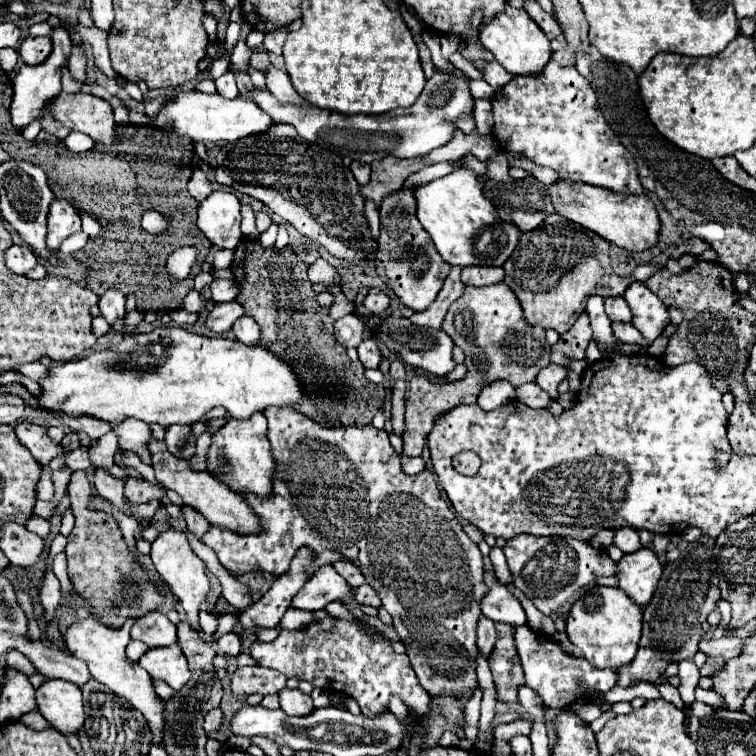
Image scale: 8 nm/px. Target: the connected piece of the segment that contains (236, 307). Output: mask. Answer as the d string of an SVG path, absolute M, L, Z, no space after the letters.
M237 301L229 303L217 303L211 313L207 315L205 325L215 333L225 333L233 327L233 323L243 315L243 307Z

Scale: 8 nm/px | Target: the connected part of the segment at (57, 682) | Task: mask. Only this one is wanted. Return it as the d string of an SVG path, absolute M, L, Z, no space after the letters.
M49 679L37 689L41 715L63 735L77 735L85 723L81 689L61 679Z

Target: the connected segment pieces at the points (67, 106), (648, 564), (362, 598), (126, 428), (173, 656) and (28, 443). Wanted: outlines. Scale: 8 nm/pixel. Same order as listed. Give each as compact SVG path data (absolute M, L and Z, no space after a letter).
M59 93L49 101L49 113L67 129L87 133L97 143L115 141L113 107L89 93Z
M641 547L635 553L623 555L621 561L617 563L619 587L639 607L645 607L647 599L651 599L651 595L659 583L661 571L663 571L663 565L657 559L657 555L651 549Z
M365 583L365 585L357 587L357 591L355 591L355 595L353 595L353 597L355 597L361 605L371 605L371 607L379 607L379 605L381 605L377 591L375 591L369 583Z
M125 419L113 425L113 433L119 437L119 449L135 451L143 457L143 461L151 463L147 451L147 439L151 437L151 431L147 423L141 423L137 419Z
M171 645L171 647L155 647L149 649L141 659L139 665L153 677L153 679L161 679L165 681L169 687L173 687L175 691L181 691L189 679L191 679L191 671L187 667L187 659L181 653L179 645Z
M21 421L15 425L15 433L19 437L19 441L33 453L33 457L41 463L47 465L55 455L63 453L61 445L55 445L49 437L45 427L33 425L29 421Z

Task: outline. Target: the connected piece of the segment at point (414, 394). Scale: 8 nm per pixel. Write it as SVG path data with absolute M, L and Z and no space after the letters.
M493 283L485 287L465 287L465 293L449 307L443 331L451 335L453 343L463 349L465 365L469 369L467 377L447 385L433 385L419 375L415 375L409 385L409 399L405 411L405 433L403 433L403 457L419 457L425 445L425 437L433 427L435 415L457 407L461 403L475 403L483 385L505 379L515 387L535 381L537 373L545 369L551 359L551 345L545 341L545 329L531 327L523 321L521 305L515 293L505 283Z

